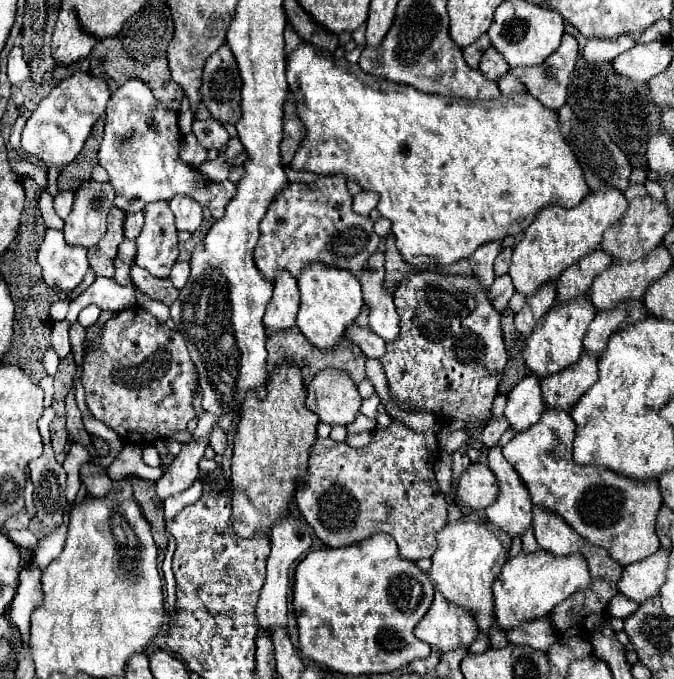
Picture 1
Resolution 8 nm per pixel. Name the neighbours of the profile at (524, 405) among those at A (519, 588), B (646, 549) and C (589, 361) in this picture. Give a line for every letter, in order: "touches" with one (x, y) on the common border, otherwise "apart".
A: apart
B: touches (534, 423)
C: touches (542, 393)

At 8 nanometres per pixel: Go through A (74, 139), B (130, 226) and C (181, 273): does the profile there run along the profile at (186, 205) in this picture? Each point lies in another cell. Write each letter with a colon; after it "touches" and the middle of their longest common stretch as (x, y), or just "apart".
A: apart
B: apart
C: apart

